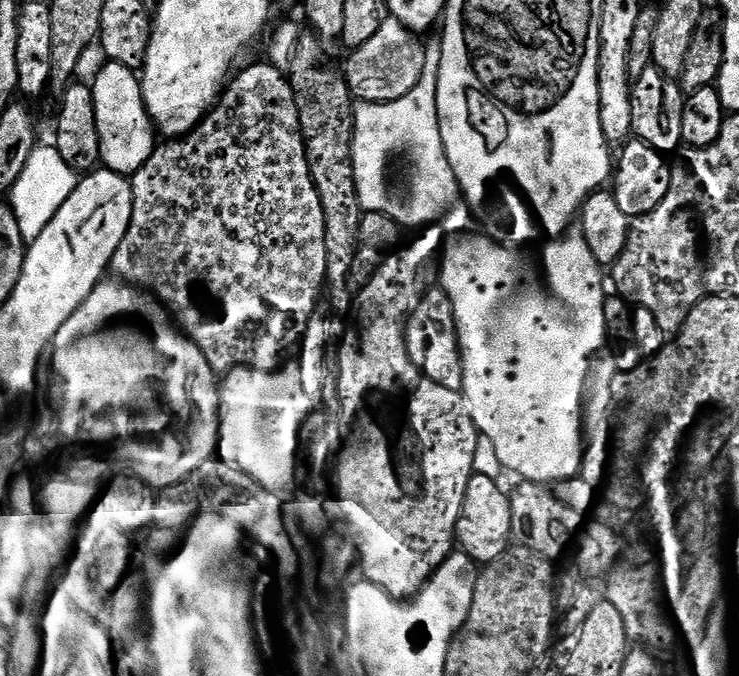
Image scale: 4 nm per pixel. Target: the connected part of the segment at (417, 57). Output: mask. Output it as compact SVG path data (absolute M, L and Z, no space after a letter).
M391 16L384 20L382 26L378 28L378 33L374 34L365 46L355 49L349 55L351 57L346 66L344 65L345 80L353 97L363 103L379 104L409 97L426 68L426 52L419 40L421 39L415 33Z

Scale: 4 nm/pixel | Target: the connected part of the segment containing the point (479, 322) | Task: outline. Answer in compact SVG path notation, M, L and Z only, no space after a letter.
M569 230L563 236L553 239L544 248L544 272L548 275L548 288L552 291L552 296L512 296L516 292L516 256L511 247L505 246L487 235L479 234L480 236L456 236L447 241L446 247L442 253L442 267L438 277L439 283L444 289L444 293L450 298L450 302L454 306L454 318L456 319L456 329L458 330L458 338L460 339L460 353L462 354L462 366L464 367L464 391L462 393L465 400L468 402L468 408L472 411L472 420L476 424L476 431L481 437L484 436L492 443L492 448L496 451L496 456L509 468L512 472L517 472L520 478L524 480L534 480L537 482L555 482L557 480L571 480L580 476L580 461L584 459L584 449L586 447L586 435L584 436L584 412L592 420L605 419L606 413L611 409L612 402L612 378L616 375L616 366L612 362L610 355L610 345L608 343L608 331L606 330L606 314L604 313L604 301L606 299L606 291L604 292L604 280L606 284L606 276L602 273L602 265L594 258L594 254L590 254L590 246L586 242L583 231Z

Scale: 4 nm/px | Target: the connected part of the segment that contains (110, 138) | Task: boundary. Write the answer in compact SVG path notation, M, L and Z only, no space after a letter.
M105 63L105 68L96 76L96 81L91 81L90 87L94 94L94 118L98 118L98 138L100 139L100 164L107 171L117 172L119 176L131 177L145 162L152 157L152 152L158 146L158 133L152 123L152 115L146 110L146 102L144 101L144 91L140 85L141 77L137 75L133 69L122 66L121 64Z

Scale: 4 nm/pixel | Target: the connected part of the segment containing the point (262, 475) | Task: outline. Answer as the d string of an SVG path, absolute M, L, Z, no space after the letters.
M292 362L292 364L288 364L288 365L287 364L288 363L285 363L283 366L277 368L275 372L254 372L250 368L234 368L232 369L231 372L227 373L227 375L223 377L222 383L219 385L219 390L220 390L220 438L218 441L219 459L227 460L229 464L234 464L236 465L236 467L241 468L241 470L243 470L243 472L246 475L248 475L250 478L254 478L255 480L257 480L257 482L260 483L260 485L262 485L263 488L265 488L266 490L270 490L271 492L274 493L275 496L281 498L287 497L286 496L287 492L291 490L292 483L294 483L296 480L296 456L298 460L298 453L301 451L302 448L302 441L300 439L300 428L301 426L304 425L304 420L305 418L307 418L310 411L310 401L308 395L306 394L306 390L302 390L302 374L300 373L299 363Z

